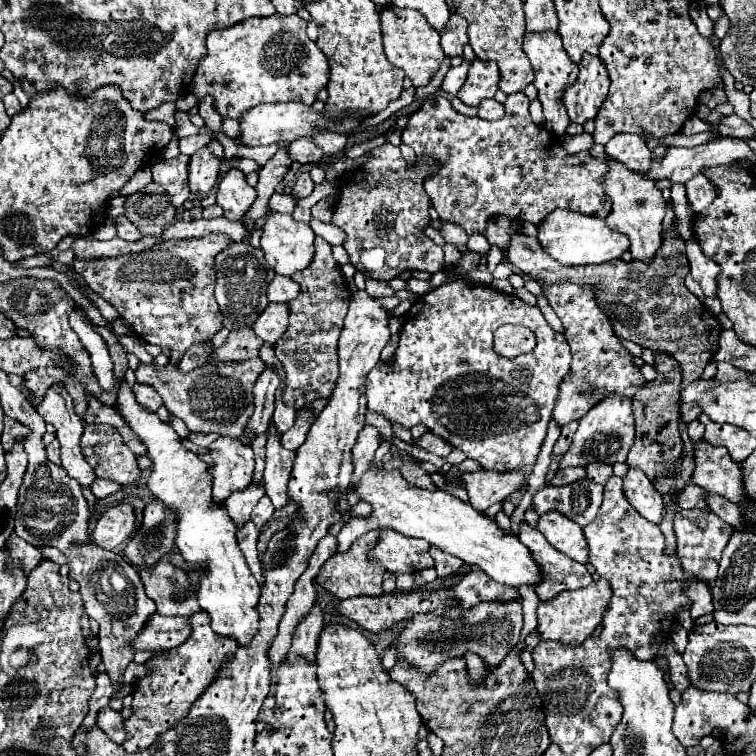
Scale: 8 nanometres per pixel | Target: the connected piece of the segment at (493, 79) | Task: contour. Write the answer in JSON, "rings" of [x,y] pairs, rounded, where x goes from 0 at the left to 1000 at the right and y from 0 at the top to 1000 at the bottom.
{"rings":[[[626,79],[620,101],[618,101],[612,116],[607,119],[604,130],[615,140],[634,140],[636,132],[655,127],[655,122],[660,119],[657,111],[660,111],[660,90],[657,90],[657,85],[655,82]]]}

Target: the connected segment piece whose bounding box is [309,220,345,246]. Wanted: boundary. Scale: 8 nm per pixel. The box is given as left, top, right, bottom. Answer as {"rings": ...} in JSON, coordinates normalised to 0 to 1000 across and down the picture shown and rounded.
{"rings":[[[411,291],[409,299],[414,302],[414,307],[417,307],[419,312],[425,312],[425,315],[427,315],[430,320],[435,320],[438,325],[454,323],[454,317],[456,317],[456,307],[454,307],[451,302],[446,302],[446,299],[440,299],[440,296],[427,296],[427,294],[422,294],[422,291]]]}

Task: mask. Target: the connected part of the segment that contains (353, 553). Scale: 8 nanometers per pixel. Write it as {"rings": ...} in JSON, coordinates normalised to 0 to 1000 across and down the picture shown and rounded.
{"rings":[[[485,704],[483,709],[472,712],[467,717],[467,722],[456,730],[456,733],[440,733],[422,754],[417,770],[422,775],[427,775],[430,780],[438,783],[440,791],[446,794],[456,794],[456,791],[467,791],[467,788],[504,788],[507,780],[504,780],[504,772],[507,772],[507,759],[509,759],[509,751],[504,746],[496,746],[496,743],[488,743],[485,738],[485,730],[496,722],[496,714],[499,714],[501,704]]]}

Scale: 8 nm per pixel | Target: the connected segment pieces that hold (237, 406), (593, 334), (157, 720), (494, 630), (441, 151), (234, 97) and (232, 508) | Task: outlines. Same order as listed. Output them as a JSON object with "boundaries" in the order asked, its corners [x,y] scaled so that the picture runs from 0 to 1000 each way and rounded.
{"boundaries":[[[[340,474],[340,476],[324,476],[308,481],[274,479],[253,492],[239,492],[237,484],[226,479],[216,487],[187,481],[179,489],[179,495],[181,495],[181,505],[194,508],[205,513],[205,519],[210,519],[218,540],[229,550],[239,553],[253,571],[269,571],[269,574],[284,571],[290,577],[306,577],[321,582],[327,558],[337,542],[335,508],[348,489],[351,489],[351,479]]],[[[713,370],[713,376],[718,378],[718,389],[726,397],[726,405],[745,426],[745,444],[758,471],[753,495],[739,508],[739,524],[731,540],[731,556],[737,558],[737,563],[747,563],[758,556],[769,556],[787,534],[792,534],[800,524],[808,524],[813,519],[837,529],[843,513],[851,513],[856,503],[851,500],[837,471],[813,444],[811,431],[800,418],[800,413],[795,413],[787,394],[790,381],[782,376],[766,378],[758,373],[721,376],[718,370]]],[[[269,807],[253,815],[255,839],[253,844],[239,852],[237,857],[229,857],[221,862],[221,868],[205,868],[194,878],[200,884],[200,894],[187,897],[179,905],[176,915],[176,947],[165,952],[165,963],[173,971],[173,979],[163,984],[168,995],[187,995],[197,989],[208,974],[221,968],[239,947],[250,944],[250,937],[255,929],[276,910],[282,897],[287,897],[287,889],[292,881],[313,862],[313,852],[306,844],[292,844],[279,833],[276,812]]],[[[679,794],[671,799],[636,796],[623,807],[618,807],[610,820],[594,820],[594,817],[581,817],[570,812],[552,812],[536,825],[536,831],[530,831],[520,852],[525,852],[525,862],[530,862],[530,873],[536,873],[538,878],[544,878],[560,892],[575,889],[583,876],[597,870],[610,870],[615,862],[626,862],[636,868],[642,881],[652,886],[684,854],[689,831],[692,831],[689,794]]],[[[692,122],[671,127],[668,153],[657,161],[644,161],[631,153],[618,156],[612,151],[604,151],[589,127],[567,127],[557,138],[557,143],[541,153],[533,175],[533,190],[544,193],[552,206],[567,204],[586,217],[578,230],[562,238],[562,254],[567,257],[581,288],[586,294],[607,296],[620,312],[642,310],[644,294],[657,286],[671,286],[679,291],[687,288],[710,299],[734,275],[753,275],[790,288],[803,288],[808,280],[808,265],[806,259],[800,259],[795,243],[795,235],[800,233],[800,228],[806,228],[806,220],[798,212],[779,206],[776,200],[753,206],[737,180],[702,159],[700,130]]],[[[361,19],[356,24],[329,24],[274,48],[274,74],[263,79],[253,108],[261,132],[282,127],[282,143],[300,156],[316,159],[329,143],[351,135],[401,132],[414,138],[425,116],[435,108],[430,71],[403,45],[406,29],[388,21]]],[[[329,643],[327,648],[321,651],[308,651],[300,664],[298,664],[298,672],[300,672],[300,680],[303,685],[311,690],[313,698],[319,698],[324,690],[329,690],[332,685],[332,675],[337,672],[340,661],[351,656],[348,651],[348,643]]]]}

